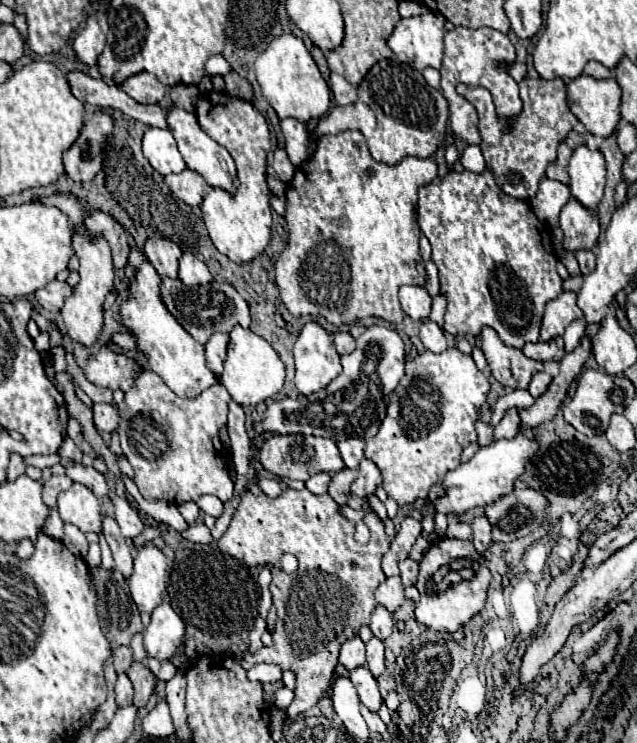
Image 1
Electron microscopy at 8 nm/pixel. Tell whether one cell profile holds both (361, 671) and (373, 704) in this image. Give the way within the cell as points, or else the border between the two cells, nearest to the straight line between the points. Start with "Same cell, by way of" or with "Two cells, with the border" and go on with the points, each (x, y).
Same cell, by way of (372, 688)

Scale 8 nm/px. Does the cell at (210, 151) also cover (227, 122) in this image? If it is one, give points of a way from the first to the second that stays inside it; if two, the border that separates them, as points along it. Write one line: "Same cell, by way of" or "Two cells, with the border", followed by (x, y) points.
Two cells, with the border (194, 112), (200, 128), (212, 140), (226, 148), (234, 159), (237, 181)

